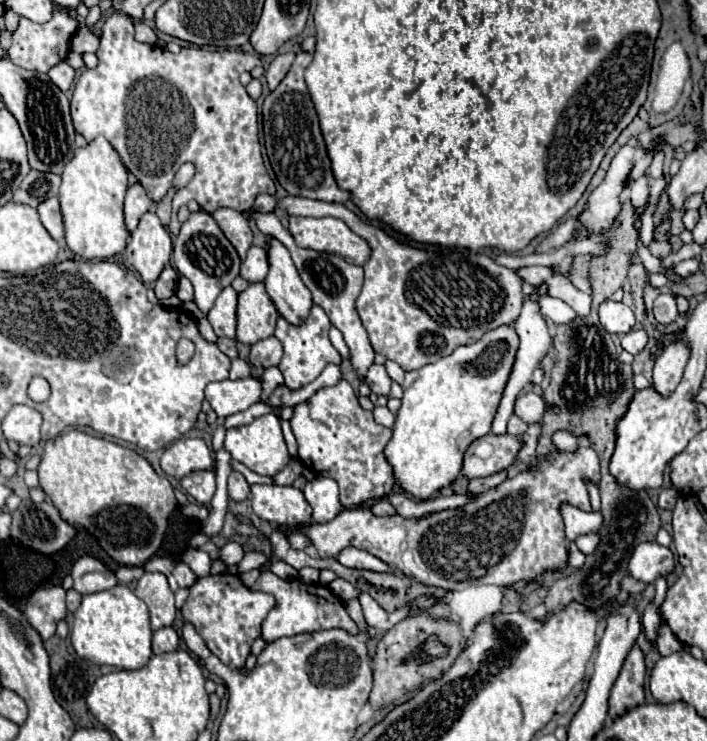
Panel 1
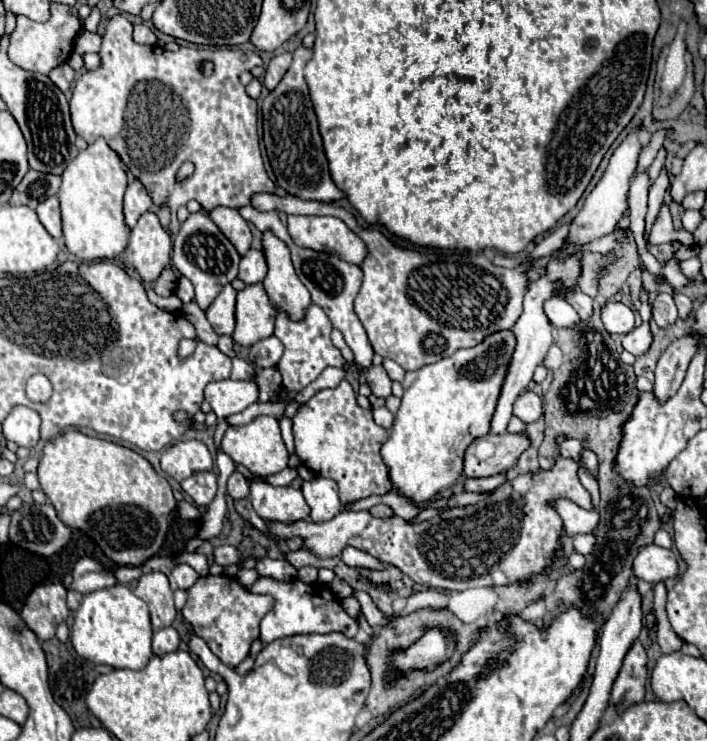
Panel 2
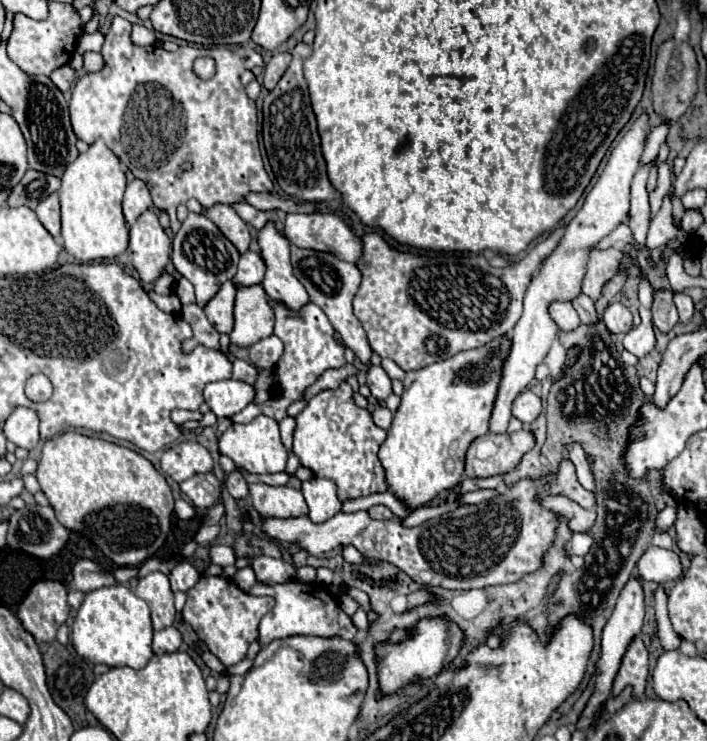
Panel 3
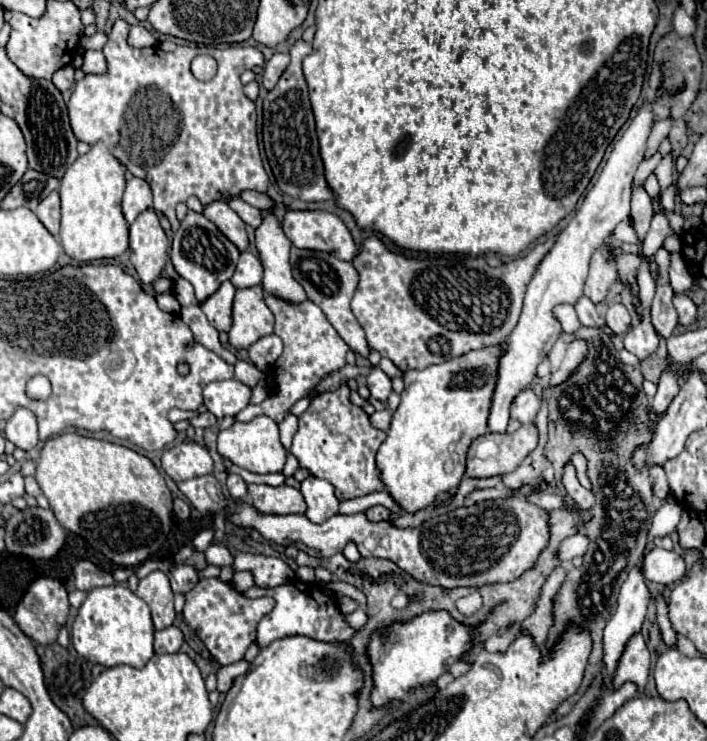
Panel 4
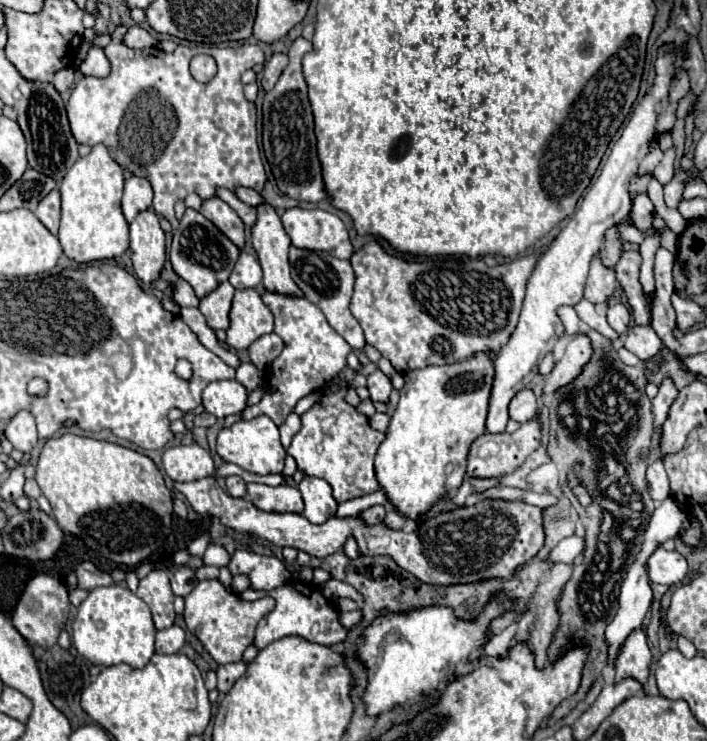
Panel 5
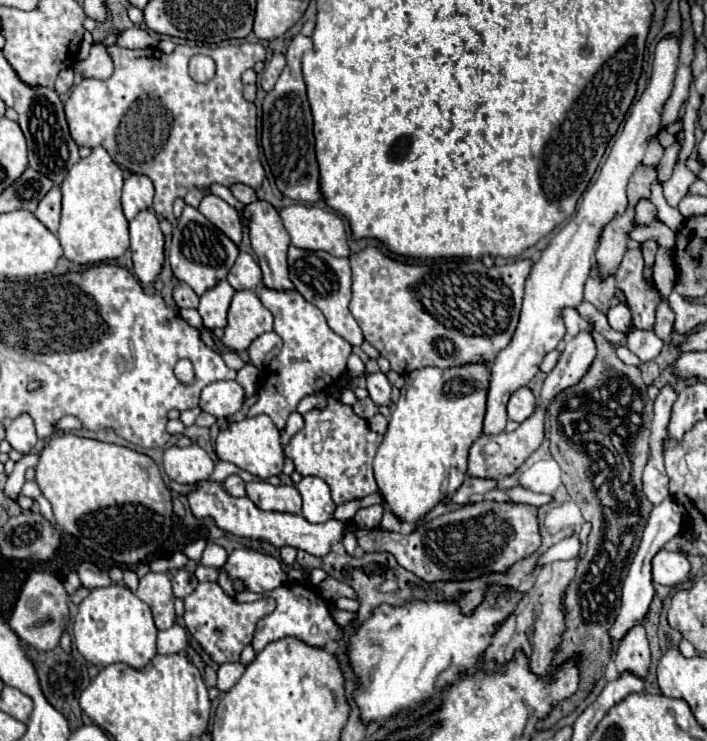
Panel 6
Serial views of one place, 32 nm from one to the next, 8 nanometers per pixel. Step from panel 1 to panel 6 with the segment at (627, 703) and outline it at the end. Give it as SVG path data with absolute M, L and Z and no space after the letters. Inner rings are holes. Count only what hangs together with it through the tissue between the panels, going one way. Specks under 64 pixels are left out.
M642 624L632 626L622 640L616 642L616 656L614 656L618 672L630 670L640 678L646 678L650 666L650 648L646 640L646 630Z

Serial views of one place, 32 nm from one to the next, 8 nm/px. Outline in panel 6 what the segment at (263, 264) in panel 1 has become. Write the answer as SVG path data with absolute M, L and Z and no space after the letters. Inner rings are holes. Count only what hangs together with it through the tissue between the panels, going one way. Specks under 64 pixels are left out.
M240 252L240 256L234 262L234 266L230 268L226 280L234 290L254 290L256 286L262 284L262 270L250 254Z

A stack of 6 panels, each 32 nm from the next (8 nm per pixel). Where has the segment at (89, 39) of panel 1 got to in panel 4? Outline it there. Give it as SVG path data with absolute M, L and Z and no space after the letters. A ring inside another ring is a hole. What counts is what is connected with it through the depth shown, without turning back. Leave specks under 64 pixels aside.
M96 32L96 34L90 36L90 38L84 36L82 42L80 42L80 46L86 48L86 50L102 50L106 42L108 42L107 35L102 32Z

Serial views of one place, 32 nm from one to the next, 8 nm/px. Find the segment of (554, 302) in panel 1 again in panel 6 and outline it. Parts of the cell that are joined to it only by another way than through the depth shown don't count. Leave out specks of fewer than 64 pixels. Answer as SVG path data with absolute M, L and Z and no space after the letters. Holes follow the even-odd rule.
M568 308L566 314L568 314L568 336L576 336L578 330L580 330L582 318L580 318L580 314L574 308Z

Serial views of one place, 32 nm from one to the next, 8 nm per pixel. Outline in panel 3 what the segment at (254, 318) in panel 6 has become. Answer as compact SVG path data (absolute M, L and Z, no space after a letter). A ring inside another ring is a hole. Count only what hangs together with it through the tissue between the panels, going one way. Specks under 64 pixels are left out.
M260 284L240 288L234 302L234 330L230 342L240 348L248 348L254 342L272 334L274 312L268 306L268 296Z

